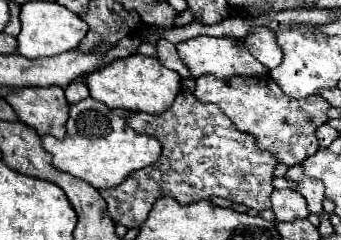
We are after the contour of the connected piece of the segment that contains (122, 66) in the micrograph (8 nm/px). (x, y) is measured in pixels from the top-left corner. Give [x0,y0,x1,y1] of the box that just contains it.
[86,54,180,114]

